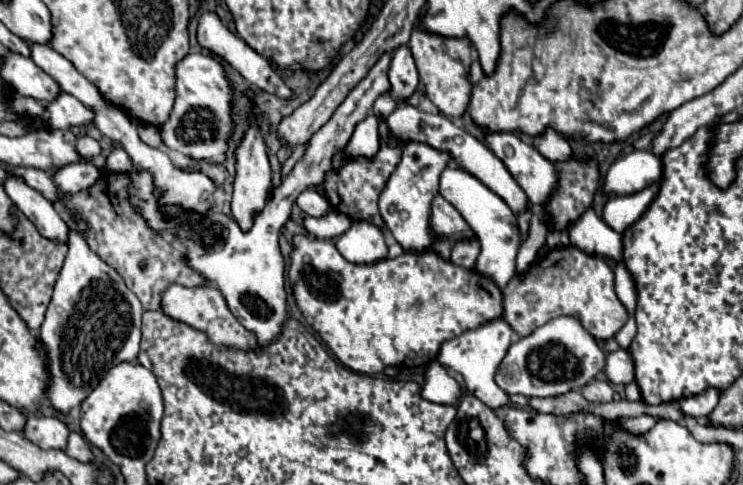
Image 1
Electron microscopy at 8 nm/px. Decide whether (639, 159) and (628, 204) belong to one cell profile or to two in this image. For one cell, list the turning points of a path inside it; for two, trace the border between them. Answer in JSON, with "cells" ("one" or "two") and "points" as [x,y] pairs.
{"cells":"two","points":[[608,196],[634,194],[634,192],[644,190],[645,187],[650,186],[650,184],[653,184],[654,182],[661,181]]}

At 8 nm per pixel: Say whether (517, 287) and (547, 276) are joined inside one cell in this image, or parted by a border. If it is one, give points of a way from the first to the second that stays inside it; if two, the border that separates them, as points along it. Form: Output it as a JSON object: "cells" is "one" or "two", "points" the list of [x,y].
{"cells":"one","points":[[531,281]]}

